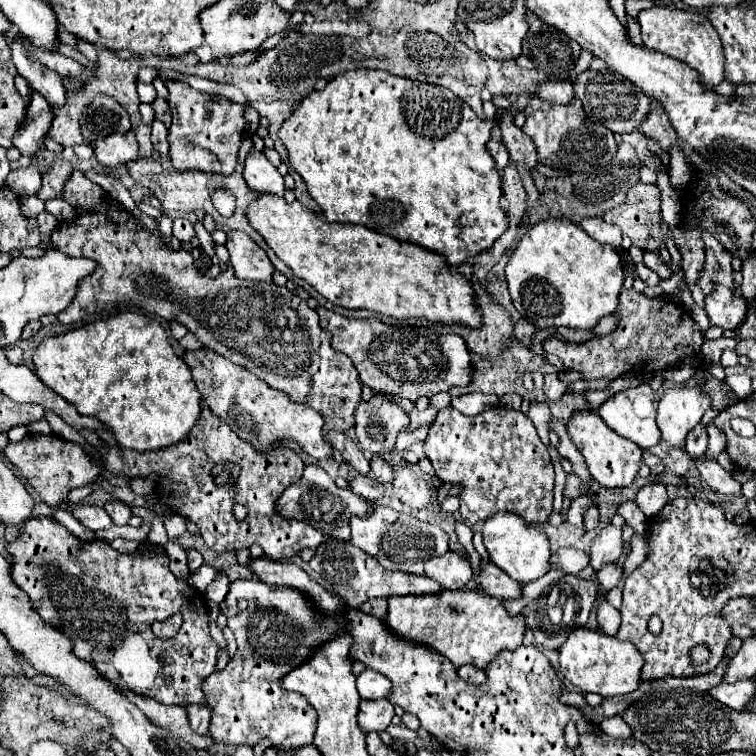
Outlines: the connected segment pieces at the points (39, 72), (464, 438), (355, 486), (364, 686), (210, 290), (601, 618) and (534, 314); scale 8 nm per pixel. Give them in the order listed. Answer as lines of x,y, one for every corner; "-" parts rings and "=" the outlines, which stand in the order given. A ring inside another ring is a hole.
11,41
11,61
15,63
17,71
23,71
23,75
29,81
31,89
39,91
49,101
49,105
53,109
65,107
67,97
65,97
63,79
55,71
49,71
39,61
33,61
27,55
29,53
25,51
23,45
19,45
17,41
=
453,407
437,413
425,439
425,455
437,477
461,485
459,513
465,521
477,523
499,511
511,511
525,521
545,525
553,513
553,465
537,429
521,411
491,407
467,417
=
357,475
351,483
349,483
349,489
361,497
367,497
369,501
377,501
379,497
383,497
383,483
371,479
371,477
363,477
363,475
=
365,669
357,677
357,689
359,689
359,695
363,699
383,699
383,697
389,695
391,685
389,685
387,677
383,677
381,673
=
105,197
97,209
89,213
81,213
73,225
59,223
51,235
51,243
57,245
63,253
71,257
89,257
99,263
99,267
79,281
77,295
73,303
57,315
57,319
63,325
79,325
87,323
93,315
93,299
99,297
99,301
113,301
129,311
145,311
155,313
163,317
165,321
179,321
185,325
207,349
213,349
215,353
227,357
229,361
235,361
237,365
247,367
251,373
255,373
259,379
269,383
273,389
279,389
283,393
289,393
293,401
301,401
313,409
317,409
323,415
323,433
329,431
345,433
355,425
355,409
361,401
361,389
363,383
359,379
359,373
349,361
345,353
337,353
331,347
331,337
325,329
319,325
317,311
309,309
307,303
291,293
287,287
275,285
275,283
259,283
259,281
241,281
235,277
233,269
227,269
225,273
219,273
217,277
201,275
195,265
191,253
179,249
167,249
165,243
149,233
143,231
141,223
135,223
137,219
127,213
123,207
113,203
111,197
=
603,601
597,609
597,621
599,621
599,629
605,633
605,635
615,635
617,629
619,629
619,623
621,623
621,615
619,611
609,605
607,601
=
549,217
535,227
531,227
523,239
519,241
517,249
513,251
507,267
507,285
511,293
511,301
515,309
521,313
523,319
533,323
537,329
545,327
575,327
575,329
591,329
597,321
605,315
611,315
617,309
617,297
623,287
623,269
621,258
615,248
601,245
593,241
579,225
571,223
569,219

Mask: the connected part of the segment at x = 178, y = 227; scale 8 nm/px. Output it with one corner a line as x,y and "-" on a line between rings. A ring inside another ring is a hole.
177,217
177,219
173,221
173,235
175,235
181,243
185,243
185,241
191,241
191,239
195,237
195,229
193,229
191,221
187,221
187,219
183,219
183,217

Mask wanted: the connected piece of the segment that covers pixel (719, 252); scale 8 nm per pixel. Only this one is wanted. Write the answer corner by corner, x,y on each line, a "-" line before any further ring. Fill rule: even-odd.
699,227
701,239
705,243
705,267
699,273
697,285
703,289
705,295
711,293
713,283
721,283
725,287
733,287
733,267
731,267
731,255
721,247
721,243
713,237
709,229

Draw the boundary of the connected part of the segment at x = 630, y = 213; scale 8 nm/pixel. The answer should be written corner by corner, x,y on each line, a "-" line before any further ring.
637,183
627,201
603,215
607,223
621,227
633,245
659,255
661,237
661,191
657,185

